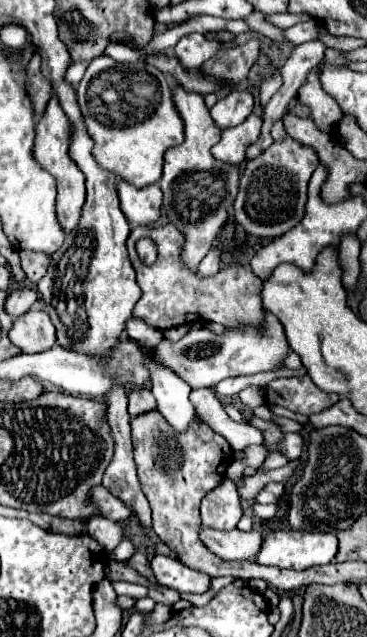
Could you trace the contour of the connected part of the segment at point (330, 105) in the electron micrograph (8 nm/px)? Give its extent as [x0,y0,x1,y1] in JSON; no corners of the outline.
[298,64,344,134]

